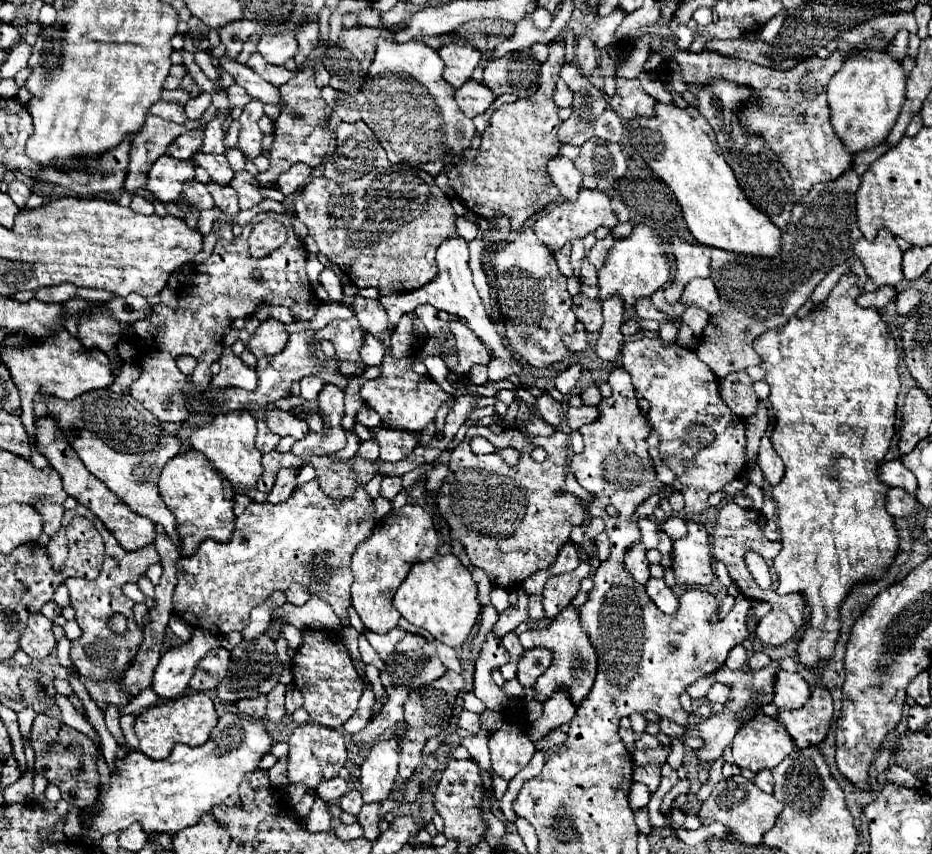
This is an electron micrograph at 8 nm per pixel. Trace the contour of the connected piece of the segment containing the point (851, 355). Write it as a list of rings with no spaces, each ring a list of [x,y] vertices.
[[[847,272],[839,278],[839,282],[833,286],[833,290],[829,292],[827,300],[823,300],[819,304],[819,308],[807,312],[803,318],[791,316],[789,322],[777,330],[767,330],[765,334],[761,334],[755,342],[753,342],[753,350],[759,352],[761,356],[761,368],[767,372],[765,382],[771,386],[771,394],[769,394],[769,404],[771,410],[775,414],[775,424],[771,430],[771,442],[777,450],[777,454],[781,456],[781,460],[785,462],[785,476],[781,478],[781,482],[777,486],[773,486],[771,496],[777,502],[777,526],[779,526],[779,534],[781,534],[781,552],[777,554],[777,558],[773,560],[773,568],[779,576],[779,586],[777,592],[779,594],[791,594],[791,592],[801,592],[809,610],[811,610],[811,624],[807,628],[807,632],[801,638],[801,644],[797,648],[799,652],[799,660],[807,666],[815,666],[819,660],[829,660],[833,656],[833,648],[835,642],[839,638],[839,604],[843,602],[843,598],[847,596],[847,592],[851,590],[853,584],[861,582],[861,580],[869,580],[869,578],[877,578],[881,576],[887,566],[893,562],[895,550],[897,550],[897,532],[893,526],[893,518],[887,514],[885,510],[885,494],[887,494],[887,486],[879,482],[877,478],[877,468],[883,460],[883,456],[889,450],[889,442],[895,434],[895,398],[899,394],[899,374],[897,374],[897,352],[895,352],[895,340],[891,338],[891,334],[887,332],[887,324],[883,322],[881,314],[875,308],[863,308],[859,306],[855,300],[861,294],[859,284],[857,284],[857,276],[853,272]]]

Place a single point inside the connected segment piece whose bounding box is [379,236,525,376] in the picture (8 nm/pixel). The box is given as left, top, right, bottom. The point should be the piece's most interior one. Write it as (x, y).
(452, 290)

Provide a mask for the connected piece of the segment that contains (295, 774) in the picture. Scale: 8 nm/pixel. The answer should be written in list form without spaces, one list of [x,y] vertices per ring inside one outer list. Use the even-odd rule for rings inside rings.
[[[303,724],[297,726],[289,738],[289,780],[291,782],[305,782],[307,788],[317,788],[323,780],[335,778],[339,768],[347,764],[347,750],[341,730],[331,730],[319,724]]]

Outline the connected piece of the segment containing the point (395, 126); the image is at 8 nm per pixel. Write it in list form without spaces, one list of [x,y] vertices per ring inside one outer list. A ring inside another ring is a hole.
[[[363,8],[359,12],[357,26],[377,26],[389,32],[389,36],[379,38],[367,80],[355,96],[361,120],[375,132],[393,164],[403,162],[437,176],[443,166],[451,162],[455,152],[469,148],[469,140],[475,134],[473,120],[469,120],[455,104],[453,86],[443,80],[443,58],[437,50],[421,44],[419,40],[395,42],[393,36],[403,30],[405,24],[383,24],[377,8]]]

